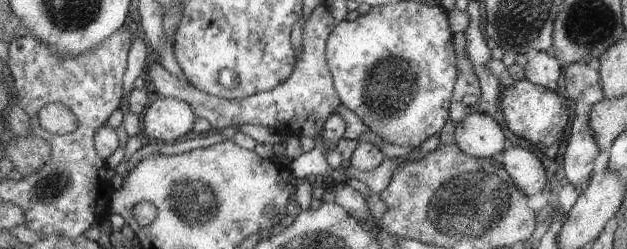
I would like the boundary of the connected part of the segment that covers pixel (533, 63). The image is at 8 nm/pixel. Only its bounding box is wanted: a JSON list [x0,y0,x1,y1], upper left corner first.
[524,51,562,92]

